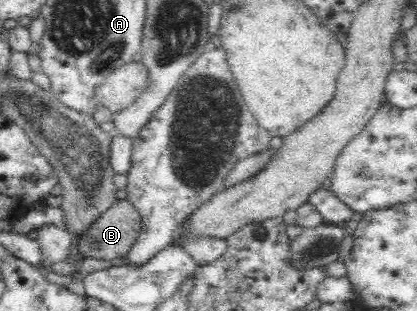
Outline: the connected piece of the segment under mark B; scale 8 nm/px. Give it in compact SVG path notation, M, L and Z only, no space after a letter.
M119 199L83 234L79 251L105 261L125 257L137 241L141 226L137 209L127 199Z

